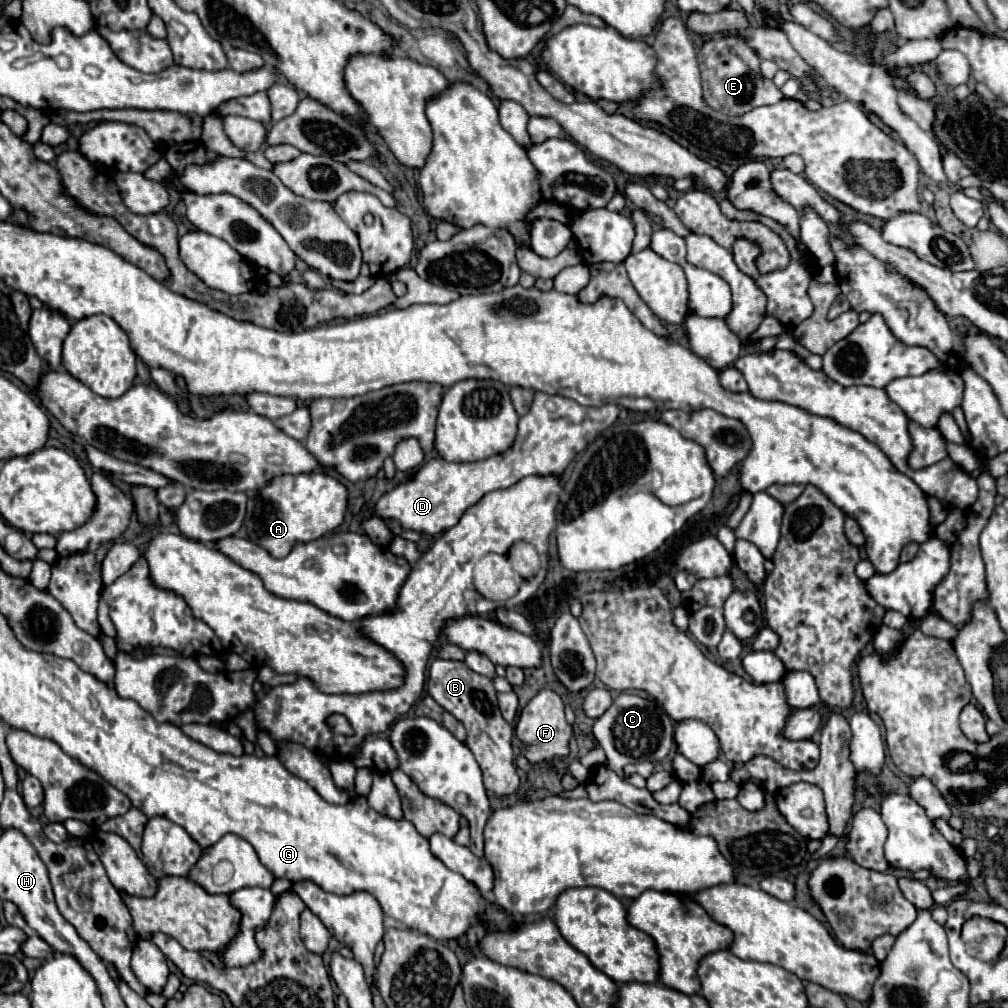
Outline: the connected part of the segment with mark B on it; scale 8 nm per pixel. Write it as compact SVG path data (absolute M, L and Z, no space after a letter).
M434 659L428 673L428 693L436 703L440 703L446 711L450 711L464 727L466 727L466 745L474 753L482 773L484 773L484 787L496 795L510 795L518 789L518 775L514 767L514 753L512 753L512 727L504 721L498 703L496 691L488 677L474 673L466 667L464 661L446 661Z

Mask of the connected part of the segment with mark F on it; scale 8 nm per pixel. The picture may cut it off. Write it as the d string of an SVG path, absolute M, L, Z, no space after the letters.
M542 689L540 693L536 693L522 709L516 727L518 727L518 733L516 733L518 739L528 749L526 759L530 763L552 761L554 757L568 755L568 741L572 739L572 725L564 717L564 703L562 703L558 693L554 693L550 689Z

